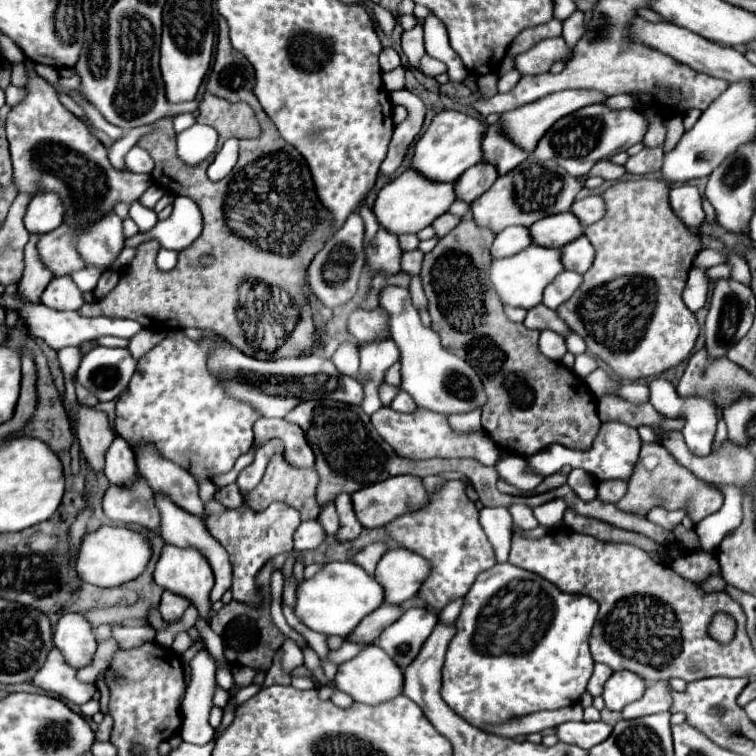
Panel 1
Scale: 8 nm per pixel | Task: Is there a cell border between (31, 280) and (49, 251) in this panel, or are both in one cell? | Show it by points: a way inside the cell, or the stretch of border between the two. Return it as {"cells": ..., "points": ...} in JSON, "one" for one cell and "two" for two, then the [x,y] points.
{"cells":"two","points":[[39,235],[36,250],[40,260],[50,270],[53,277]]}

